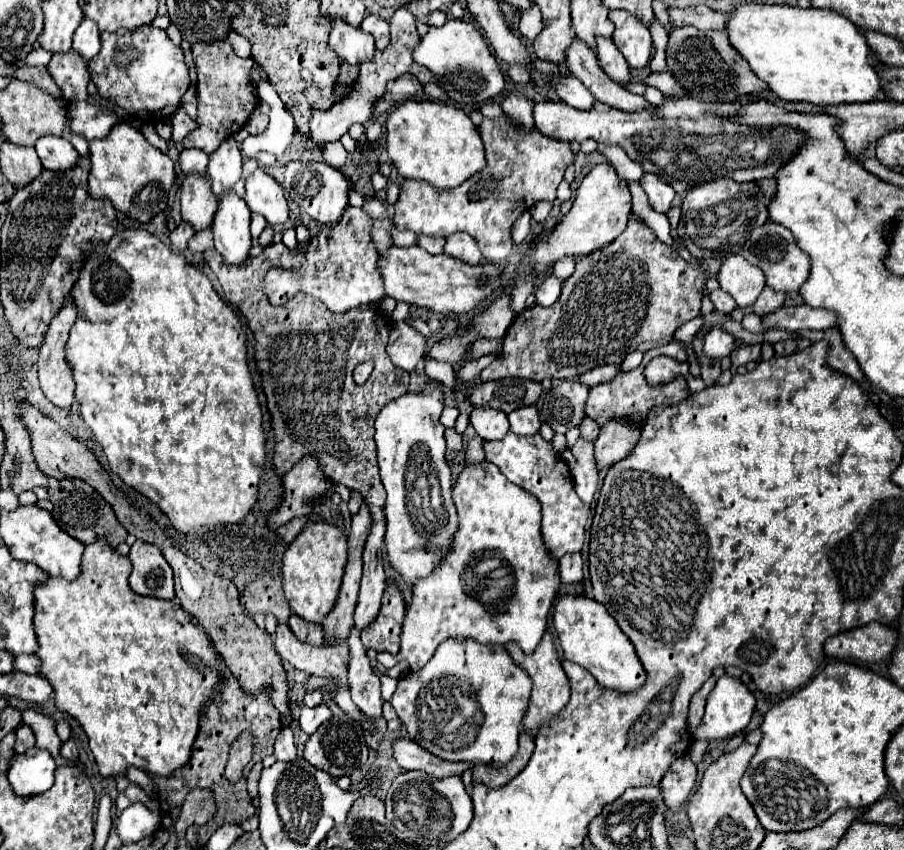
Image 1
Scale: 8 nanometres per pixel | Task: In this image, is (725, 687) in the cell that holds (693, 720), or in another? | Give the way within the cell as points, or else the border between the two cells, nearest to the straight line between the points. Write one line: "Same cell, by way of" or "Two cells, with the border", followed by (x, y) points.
Two cells, with the border (692, 734), (696, 731), (696, 728), (700, 725), (700, 722), (704, 717), (707, 697), (709, 696), (709, 693), (714, 689), (717, 680)

